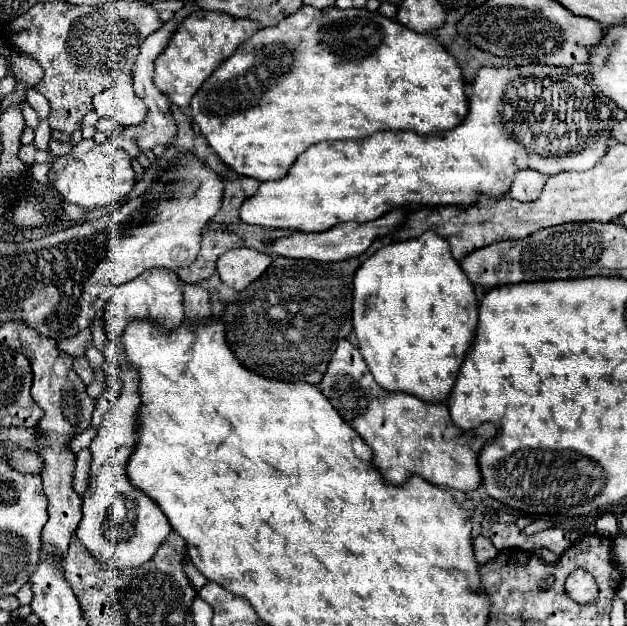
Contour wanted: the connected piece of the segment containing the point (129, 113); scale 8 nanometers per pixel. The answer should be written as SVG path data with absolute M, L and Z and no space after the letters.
M121 74L117 84L97 96L93 96L93 106L99 118L109 118L121 126L133 126L143 120L147 108L145 102L133 92L131 78Z

